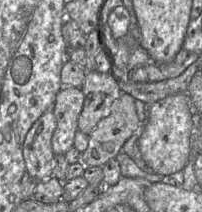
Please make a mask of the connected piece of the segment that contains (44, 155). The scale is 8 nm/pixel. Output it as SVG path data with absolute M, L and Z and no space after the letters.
M49 109L32 124L23 143L26 172L39 181L52 177L52 135L55 128L56 118Z

